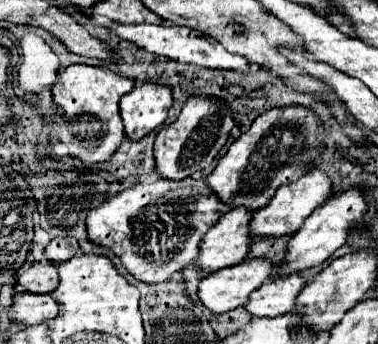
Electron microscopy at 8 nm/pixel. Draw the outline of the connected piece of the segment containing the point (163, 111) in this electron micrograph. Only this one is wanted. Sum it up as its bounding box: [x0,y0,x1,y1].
[121,83,173,141]

